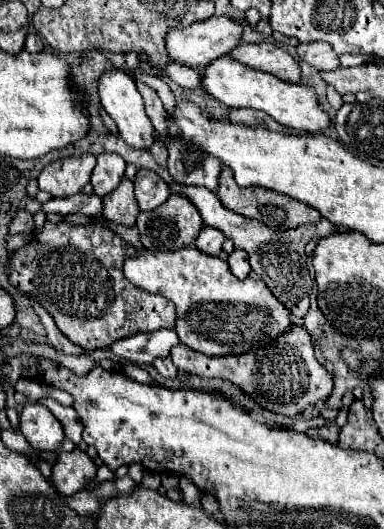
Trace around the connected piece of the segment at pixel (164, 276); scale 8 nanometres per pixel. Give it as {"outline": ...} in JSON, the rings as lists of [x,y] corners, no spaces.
{"outline":[[[181,247],[175,251],[151,251],[151,249],[137,249],[133,257],[125,259],[123,273],[129,283],[145,289],[149,293],[161,293],[169,301],[175,303],[177,309],[177,325],[175,331],[183,345],[207,355],[207,357],[225,357],[225,355],[241,355],[257,345],[267,345],[275,341],[281,333],[287,333],[293,325],[291,313],[285,311],[285,305],[273,297],[267,285],[261,279],[237,279],[229,271],[227,261],[201,253],[197,247]]]}

